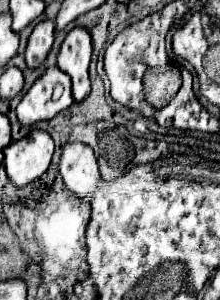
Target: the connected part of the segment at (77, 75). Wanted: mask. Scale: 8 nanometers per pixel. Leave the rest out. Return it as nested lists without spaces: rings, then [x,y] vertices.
[[[74,27],[66,35],[58,55],[58,67],[66,71],[72,79],[74,101],[82,101],[90,93],[90,77],[88,77],[90,55],[92,55],[90,33],[82,27]]]

